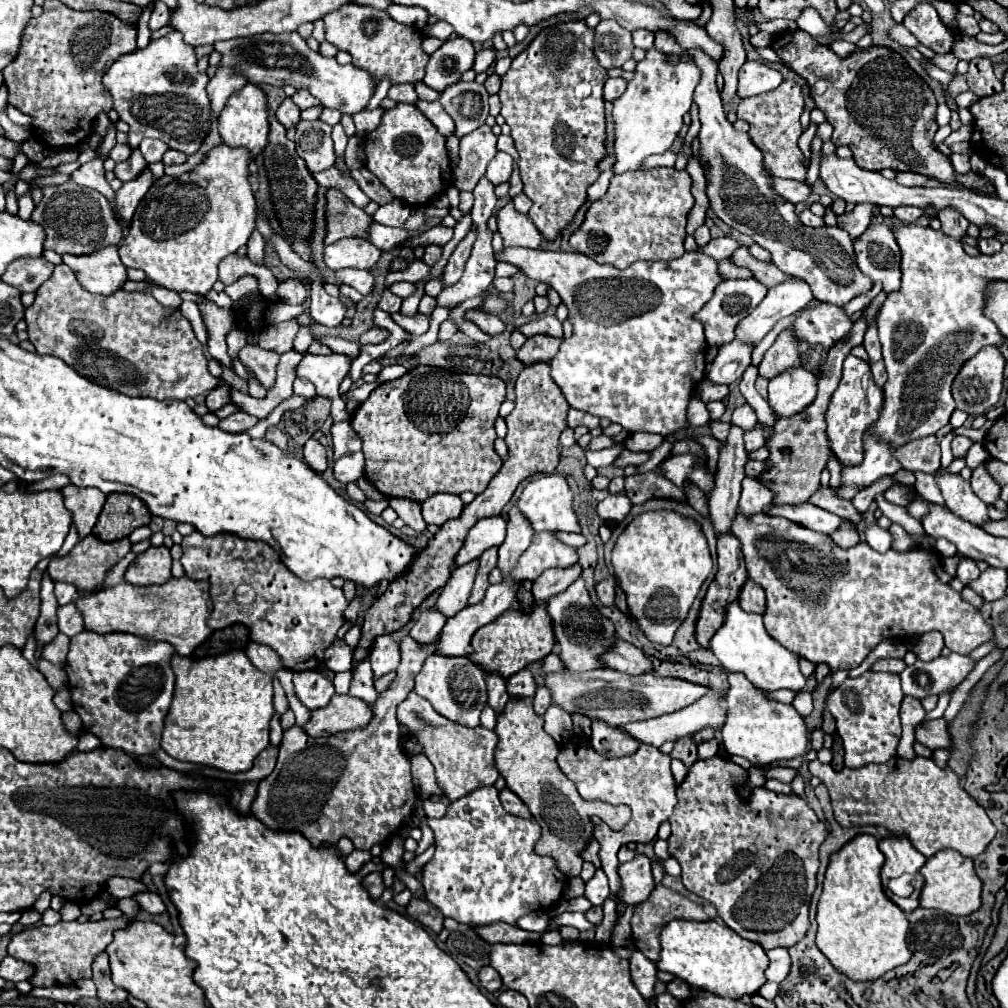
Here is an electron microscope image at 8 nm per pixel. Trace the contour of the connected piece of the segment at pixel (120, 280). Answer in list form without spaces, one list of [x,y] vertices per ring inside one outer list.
[[[116,246],[86,256],[62,254],[62,262],[76,274],[80,286],[94,294],[112,294],[128,280],[126,266],[120,262]]]

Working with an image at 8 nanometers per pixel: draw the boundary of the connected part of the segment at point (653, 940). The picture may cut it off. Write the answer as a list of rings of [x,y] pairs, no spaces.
[[[656,886],[648,900],[636,906],[634,916],[630,920],[634,944],[644,952],[646,958],[656,962],[656,954],[660,952],[660,930],[674,918],[686,920],[708,920],[704,908],[700,904],[690,902],[688,898],[664,888]]]

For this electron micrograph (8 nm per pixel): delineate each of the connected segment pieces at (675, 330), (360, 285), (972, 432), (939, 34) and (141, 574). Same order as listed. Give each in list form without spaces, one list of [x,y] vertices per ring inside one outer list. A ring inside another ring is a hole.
[[[518,246],[504,248],[502,254],[496,254],[496,260],[516,264],[530,278],[548,282],[568,306],[574,334],[570,340],[562,342],[560,352],[550,360],[550,368],[554,382],[562,388],[572,408],[618,422],[628,432],[644,430],[668,436],[686,426],[684,414],[688,400],[704,378],[706,346],[702,322],[692,316],[704,306],[716,284],[722,280],[716,260],[704,258],[704,254],[686,252],[676,260],[634,262],[632,266],[618,270],[610,264],[598,264],[580,252],[542,252]]]
[[[342,268],[342,270],[334,272],[334,274],[336,274],[338,282],[354,286],[354,288],[356,288],[358,292],[362,292],[364,296],[366,296],[366,294],[372,290],[372,286],[374,286],[374,278],[372,278],[372,274],[370,274],[368,270],[358,270],[358,268]]]
[[[987,420],[986,424],[984,424],[980,429],[956,428],[954,429],[954,432],[956,435],[968,436],[968,438],[970,438],[970,440],[974,440],[974,442],[983,442],[988,430],[990,430],[994,422],[994,420]]]
[[[930,4],[916,6],[912,12],[906,14],[902,24],[920,40],[920,44],[928,46],[936,54],[950,52],[954,36],[938,18],[938,12],[934,6],[930,6]]]
[[[150,546],[146,552],[138,554],[128,566],[124,580],[134,586],[164,584],[170,578],[172,556],[166,546]]]

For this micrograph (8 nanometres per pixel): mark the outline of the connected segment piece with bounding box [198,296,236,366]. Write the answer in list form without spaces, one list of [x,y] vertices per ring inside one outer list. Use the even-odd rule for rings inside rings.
[[[200,296],[198,308],[202,312],[206,330],[208,330],[208,352],[212,358],[222,362],[224,366],[232,366],[232,360],[226,352],[226,334],[236,328],[234,312],[230,308],[220,308],[206,296]]]

